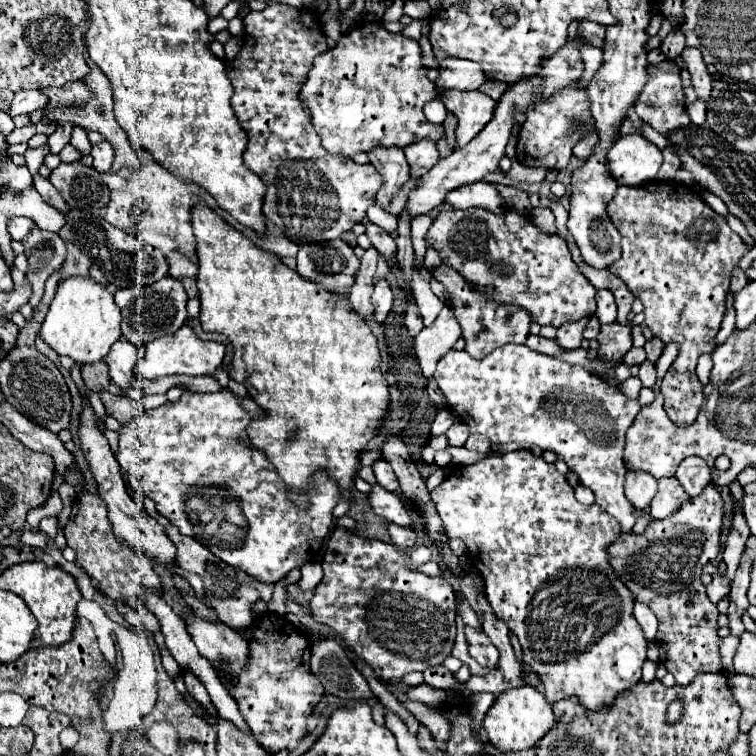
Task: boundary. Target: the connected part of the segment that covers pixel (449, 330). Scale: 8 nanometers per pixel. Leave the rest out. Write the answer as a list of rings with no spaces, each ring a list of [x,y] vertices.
[[[444,306],[444,310],[438,314],[436,322],[430,328],[420,330],[420,334],[414,338],[414,350],[426,378],[434,374],[440,356],[444,356],[444,352],[454,346],[460,334],[460,324],[448,306]]]

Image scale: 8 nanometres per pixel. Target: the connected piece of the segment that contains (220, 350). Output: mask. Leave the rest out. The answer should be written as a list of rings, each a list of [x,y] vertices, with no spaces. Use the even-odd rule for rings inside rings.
[[[184,324],[178,332],[156,338],[152,342],[146,344],[144,348],[144,356],[138,364],[138,374],[142,378],[148,380],[158,380],[164,376],[172,376],[172,374],[190,374],[190,376],[202,376],[202,374],[210,374],[216,368],[222,366],[222,358],[226,354],[226,346],[214,340],[200,340],[194,330]]]

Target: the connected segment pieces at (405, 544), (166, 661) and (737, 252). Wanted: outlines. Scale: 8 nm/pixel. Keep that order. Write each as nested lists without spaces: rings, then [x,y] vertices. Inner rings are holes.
[[[388,524],[388,532],[390,532],[390,538],[392,538],[392,544],[396,544],[400,550],[408,550],[408,548],[416,546],[416,532],[412,528]]]
[[[163,644],[161,647],[159,647],[159,649],[160,649],[161,660],[162,660],[164,669],[169,674],[169,676],[173,680],[175,680],[180,674],[181,668],[178,668],[180,666],[174,660],[174,658],[170,654],[170,652],[165,644]]]
[[[650,182],[644,186],[620,186],[614,198],[608,202],[608,216],[612,224],[618,228],[622,236],[622,256],[610,266],[610,272],[624,280],[634,296],[638,296],[644,304],[646,326],[658,336],[664,344],[678,344],[680,354],[666,372],[662,380],[662,396],[664,410],[672,422],[684,426],[692,424],[702,406],[702,382],[696,376],[696,362],[700,354],[710,354],[716,348],[714,336],[720,330],[720,322],[726,312],[726,292],[730,286],[732,270],[750,252],[744,240],[730,230],[726,220],[708,208],[700,194],[686,184],[678,182]]]

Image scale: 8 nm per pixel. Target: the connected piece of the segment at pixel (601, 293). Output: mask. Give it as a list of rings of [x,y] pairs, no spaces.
[[[598,290],[598,308],[596,316],[602,324],[610,324],[616,320],[616,300],[610,290]]]

